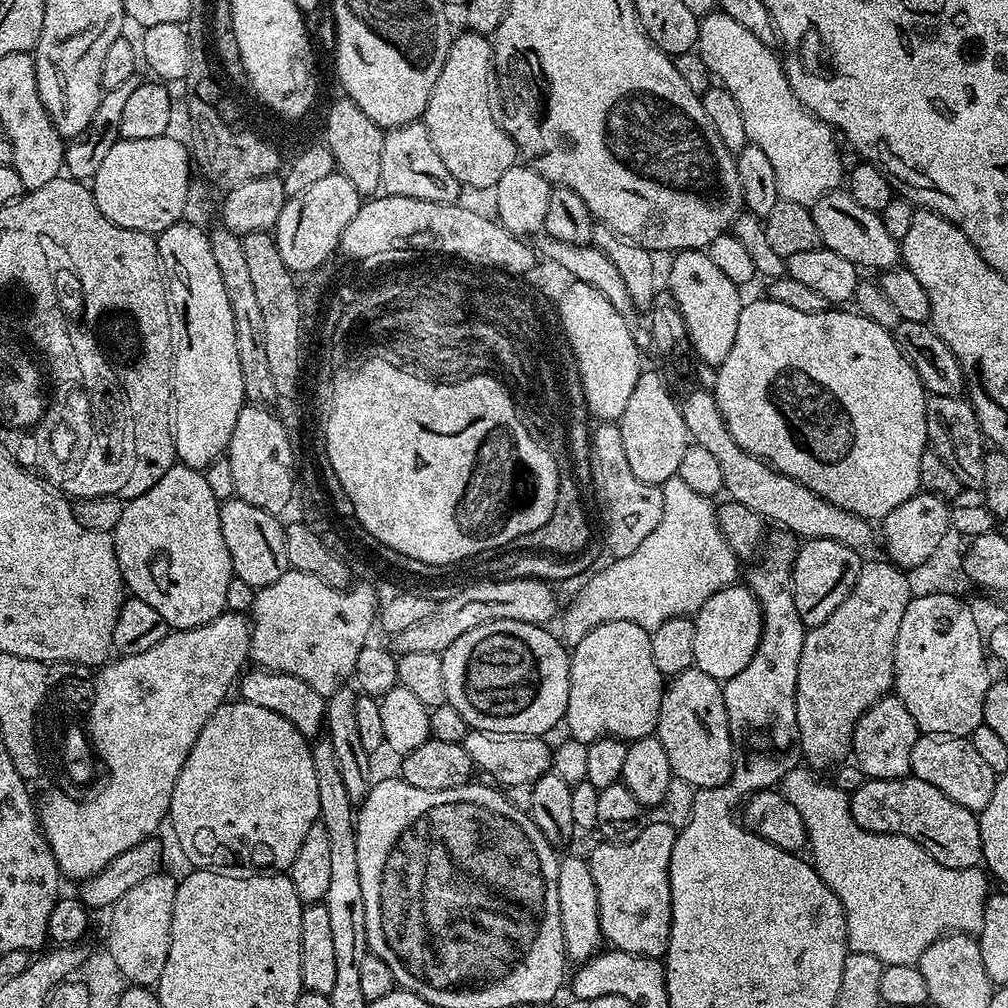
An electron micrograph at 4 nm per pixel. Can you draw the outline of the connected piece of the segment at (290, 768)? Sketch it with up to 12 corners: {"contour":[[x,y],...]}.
{"contour":[[220,705],[168,820],[196,870],[284,874],[320,818],[309,741]]}

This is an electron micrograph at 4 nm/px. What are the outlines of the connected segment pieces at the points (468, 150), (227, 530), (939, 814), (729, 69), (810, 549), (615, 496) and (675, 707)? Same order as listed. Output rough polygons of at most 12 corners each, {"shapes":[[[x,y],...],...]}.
{"shapes":[[[489,37],[453,39],[422,123],[462,186],[514,162],[490,104]],[[239,498],[220,505],[232,574],[257,590],[289,571],[285,525]],[[909,774],[865,779],[862,830],[910,838],[942,866],[983,861],[977,813]],[[699,17],[695,51],[734,94],[780,199],[846,176],[837,137],[781,57],[734,18]],[[830,538],[804,540],[792,593],[805,629],[822,626],[862,556]],[[597,423],[590,484],[613,557],[662,519],[661,485],[631,472],[619,423]],[[671,677],[654,734],[675,779],[728,783],[734,757],[721,681]]]}

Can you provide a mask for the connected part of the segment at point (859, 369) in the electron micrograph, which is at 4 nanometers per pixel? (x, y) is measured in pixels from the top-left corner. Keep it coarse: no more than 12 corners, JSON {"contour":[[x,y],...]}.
{"contour":[[745,303],[734,442],[863,520],[921,491],[922,382],[855,310]]}

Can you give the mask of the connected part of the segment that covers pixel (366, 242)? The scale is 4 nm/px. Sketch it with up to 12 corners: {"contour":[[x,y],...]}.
{"contour":[[376,194],[338,249],[352,260],[447,248],[523,277],[538,256],[463,203]]}

